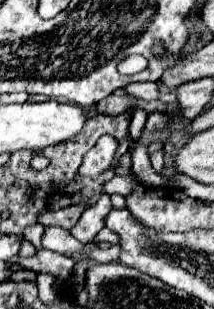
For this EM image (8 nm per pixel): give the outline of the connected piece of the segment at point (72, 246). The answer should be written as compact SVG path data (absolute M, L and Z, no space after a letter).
M47 228L45 236L43 236L43 248L71 256L71 254L81 254L81 252L91 252L93 248L97 248L95 242L89 244L81 244L77 238L73 238L67 230L63 228Z

